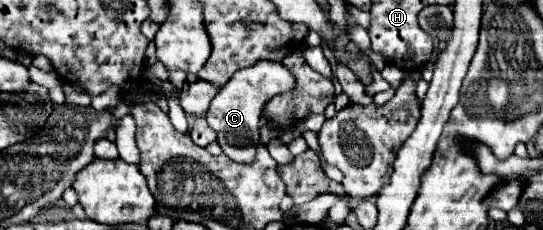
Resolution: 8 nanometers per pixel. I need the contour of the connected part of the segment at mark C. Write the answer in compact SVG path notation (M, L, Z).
M256 62L256 66L248 70L238 70L214 96L206 120L208 124L218 132L218 144L222 152L236 160L236 162L252 162L256 156L256 146L260 144L260 132L258 132L258 120L262 114L262 108L278 94L290 92L296 86L296 78L290 74L288 68L280 66L280 62Z

